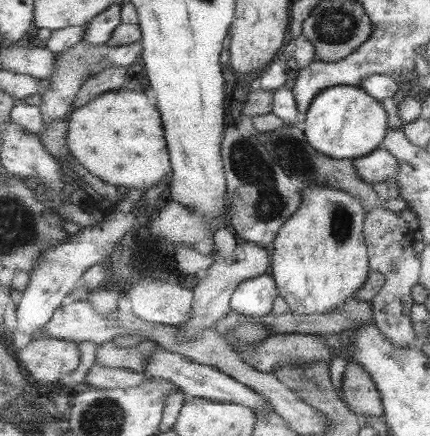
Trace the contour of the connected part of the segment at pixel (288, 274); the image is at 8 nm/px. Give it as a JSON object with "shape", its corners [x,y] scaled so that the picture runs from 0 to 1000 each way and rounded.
{"shape":[[[726,422],[707,436],[707,468],[642,546],[642,573],[633,578],[635,615],[630,626],[642,635],[653,677],[674,693],[684,718],[712,722],[758,720],[795,702],[814,679],[828,677],[867,622],[863,587],[849,537],[856,500],[856,472],[842,454],[809,445],[781,427],[744,429]]]}

